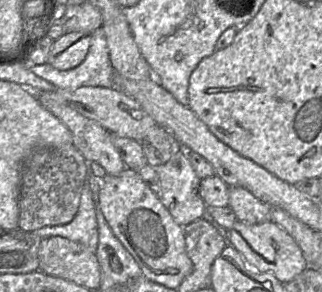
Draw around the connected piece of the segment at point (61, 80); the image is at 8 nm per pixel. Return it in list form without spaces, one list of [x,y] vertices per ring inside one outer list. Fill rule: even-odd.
[[[102,27],[91,33],[88,53],[77,67],[61,71],[48,63],[28,66],[35,75],[59,89],[76,89],[87,86],[115,87],[114,69],[110,62],[109,49]]]

